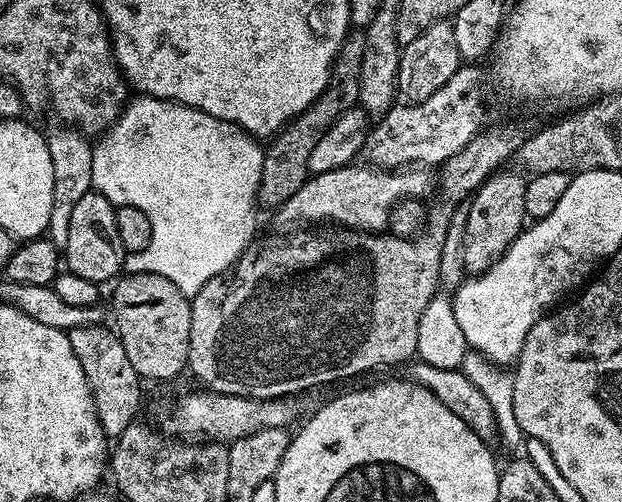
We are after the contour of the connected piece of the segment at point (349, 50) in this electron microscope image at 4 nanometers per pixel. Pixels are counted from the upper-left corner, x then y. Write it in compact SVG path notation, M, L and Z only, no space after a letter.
M352 30L347 33L347 41L341 46L339 56L335 59L335 67L327 89L305 109L300 116L296 116L282 132L278 133L266 145L261 170L261 186L259 187L258 203L268 204L271 210L278 209L306 182L309 175L309 154L313 154L313 146L325 138L325 130L341 118L351 108L359 103L359 87L361 86L361 66L365 62L365 38L363 32Z

